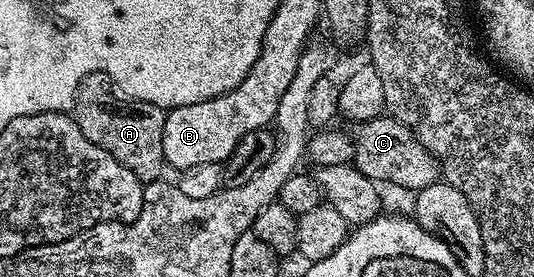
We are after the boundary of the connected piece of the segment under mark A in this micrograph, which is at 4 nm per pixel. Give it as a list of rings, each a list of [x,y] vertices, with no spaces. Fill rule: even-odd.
[[[82,85],[77,89],[77,97],[73,100],[71,112],[73,120],[79,125],[83,137],[99,149],[111,153],[119,165],[131,169],[142,184],[158,182],[162,178],[161,170],[167,164],[163,157],[163,125],[166,108],[156,107],[147,101],[139,101],[135,97],[127,97],[123,89],[112,85],[106,87],[88,87]]]

